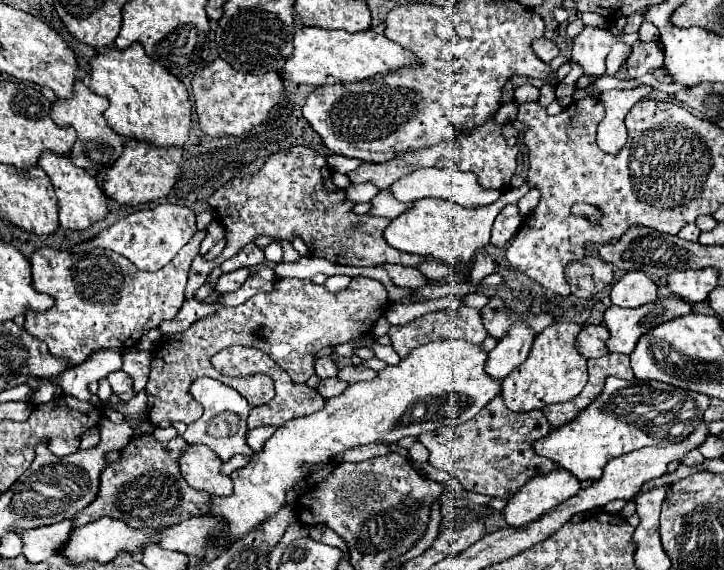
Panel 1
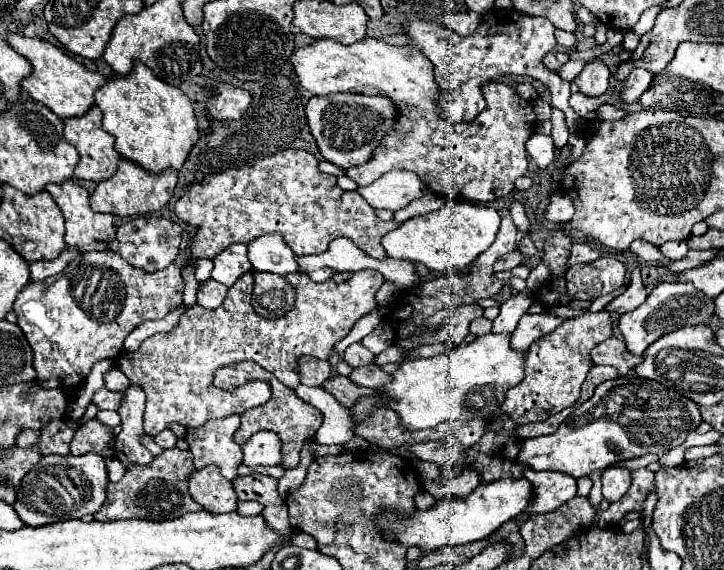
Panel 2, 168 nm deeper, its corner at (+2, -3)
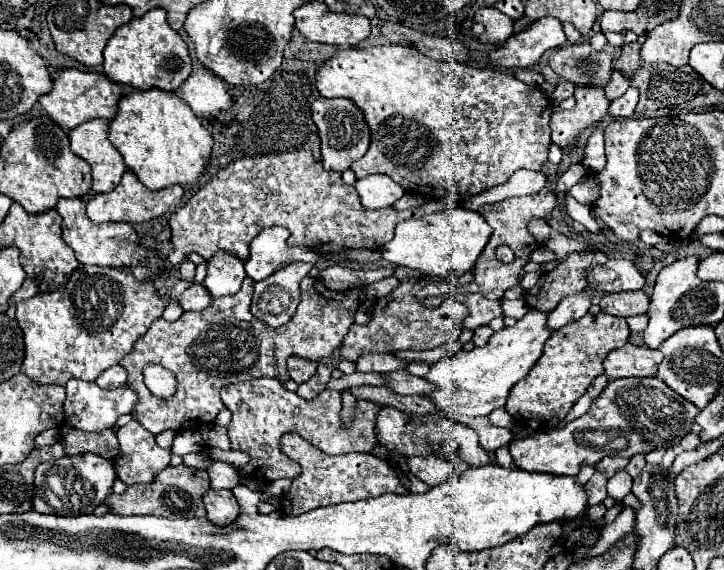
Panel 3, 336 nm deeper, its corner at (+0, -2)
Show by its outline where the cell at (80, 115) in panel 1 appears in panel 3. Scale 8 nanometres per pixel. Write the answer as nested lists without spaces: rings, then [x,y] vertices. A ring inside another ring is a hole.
[[[93,119],[69,131],[71,151],[91,165],[93,189],[97,193],[115,189],[127,169],[123,157],[107,139],[107,123],[105,119]]]

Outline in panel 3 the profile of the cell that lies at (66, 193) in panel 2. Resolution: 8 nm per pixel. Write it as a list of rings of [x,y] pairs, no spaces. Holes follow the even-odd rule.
[[[81,197],[59,199],[57,211],[63,217],[63,239],[75,251],[79,263],[87,265],[105,265],[105,267],[131,267],[137,279],[151,279],[155,283],[165,275],[165,267],[171,267],[167,261],[167,253],[171,243],[165,243],[163,251],[147,251],[137,245],[137,231],[127,223],[93,223],[85,215],[85,201]]]

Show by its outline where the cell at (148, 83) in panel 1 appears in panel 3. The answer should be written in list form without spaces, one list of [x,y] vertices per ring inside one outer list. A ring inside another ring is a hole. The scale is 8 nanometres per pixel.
[[[157,87],[123,95],[117,103],[117,113],[109,121],[109,141],[123,155],[127,169],[149,189],[169,185],[195,183],[207,167],[213,137],[201,125],[191,107],[175,93]]]

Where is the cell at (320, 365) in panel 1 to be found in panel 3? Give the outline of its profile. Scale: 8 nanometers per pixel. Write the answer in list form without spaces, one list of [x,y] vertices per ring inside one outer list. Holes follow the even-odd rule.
[[[291,357],[289,363],[287,363],[289,375],[291,375],[291,379],[293,379],[295,383],[305,383],[305,381],[309,381],[309,379],[315,375],[317,365],[319,365],[319,363],[309,361],[309,359],[303,359],[303,357]]]

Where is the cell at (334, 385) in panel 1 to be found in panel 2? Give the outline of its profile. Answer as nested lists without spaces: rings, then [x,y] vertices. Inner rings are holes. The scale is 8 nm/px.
[[[333,376],[333,378],[325,380],[323,390],[329,392],[331,396],[335,396],[335,400],[341,402],[345,408],[351,408],[353,404],[357,404],[357,400],[363,396],[373,396],[373,390],[357,386],[349,378],[343,378],[343,376]]]

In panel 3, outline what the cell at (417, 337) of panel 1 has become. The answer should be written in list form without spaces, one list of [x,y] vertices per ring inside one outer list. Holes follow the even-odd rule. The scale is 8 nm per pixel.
[[[469,293],[469,295],[459,295],[459,301],[469,309],[469,315],[463,321],[463,329],[475,329],[479,325],[487,325],[493,317],[501,315],[499,301],[489,301],[481,293]]]

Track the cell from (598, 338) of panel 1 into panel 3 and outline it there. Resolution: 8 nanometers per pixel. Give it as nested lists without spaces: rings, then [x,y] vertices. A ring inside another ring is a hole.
[[[625,343],[623,347],[619,347],[617,351],[611,351],[605,357],[603,367],[609,379],[651,377],[655,375],[661,359],[663,359],[663,353],[659,349],[647,349],[647,347]]]

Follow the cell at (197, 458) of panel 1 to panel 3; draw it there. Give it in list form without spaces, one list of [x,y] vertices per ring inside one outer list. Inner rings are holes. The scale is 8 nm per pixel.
[[[209,489],[203,495],[203,503],[207,509],[207,517],[215,525],[233,523],[239,515],[239,505],[237,505],[231,489]]]

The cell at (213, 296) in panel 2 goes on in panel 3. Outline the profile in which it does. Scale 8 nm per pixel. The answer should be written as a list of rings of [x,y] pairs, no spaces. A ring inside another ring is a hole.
[[[193,283],[183,295],[181,295],[181,307],[185,311],[203,311],[213,301],[211,293],[201,283]]]

